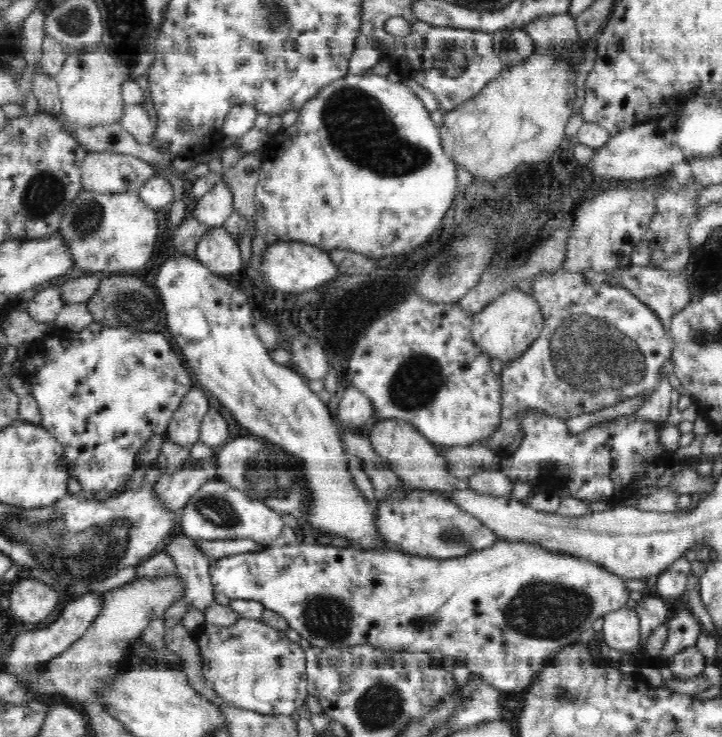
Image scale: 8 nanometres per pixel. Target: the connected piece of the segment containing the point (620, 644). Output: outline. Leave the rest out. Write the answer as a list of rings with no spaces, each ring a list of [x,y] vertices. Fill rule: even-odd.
[[[628,606],[603,616],[602,638],[609,648],[624,652],[639,649],[641,632],[637,612]]]

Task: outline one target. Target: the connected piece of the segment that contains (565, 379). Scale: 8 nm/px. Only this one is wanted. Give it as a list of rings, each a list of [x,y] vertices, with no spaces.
[[[560,267],[555,271],[544,271],[541,275],[538,275],[532,283],[531,288],[533,290],[533,296],[537,299],[540,309],[542,309],[543,331],[536,337],[536,340],[533,340],[533,344],[529,346],[529,349],[525,350],[525,353],[522,353],[519,357],[516,357],[513,361],[503,366],[501,375],[499,376],[502,385],[500,426],[498,426],[498,430],[490,436],[490,440],[486,442],[486,445],[488,445],[489,450],[492,450],[492,452],[502,459],[514,454],[524,439],[524,431],[522,431],[519,416],[526,409],[536,409],[536,411],[548,413],[548,415],[560,418],[562,421],[566,422],[571,416],[598,412],[598,410],[604,410],[604,408],[608,408],[608,406],[620,404],[620,402],[624,402],[624,400],[628,400],[628,398],[644,398],[645,396],[645,398],[649,399],[650,394],[658,388],[660,370],[662,370],[668,362],[671,362],[672,337],[670,337],[669,330],[662,326],[660,317],[658,317],[648,305],[640,301],[636,295],[630,293],[630,291],[622,287],[622,285],[610,285],[608,281],[604,281],[604,279],[598,277],[596,279],[588,279],[588,277],[584,277],[582,273],[566,271],[566,269]]]

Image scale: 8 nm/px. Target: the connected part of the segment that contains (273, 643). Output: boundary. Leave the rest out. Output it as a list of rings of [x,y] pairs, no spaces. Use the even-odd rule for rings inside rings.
[[[240,617],[230,626],[216,626],[204,622],[192,632],[198,641],[202,655],[202,672],[212,689],[229,704],[271,716],[292,716],[296,709],[306,704],[308,682],[306,681],[305,651],[299,643],[293,643],[283,632],[270,628],[260,619]]]

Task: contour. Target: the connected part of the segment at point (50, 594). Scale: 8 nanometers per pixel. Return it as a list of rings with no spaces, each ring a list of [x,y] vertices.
[[[20,573],[12,582],[10,613],[22,623],[42,622],[58,604],[58,593],[52,586]]]

